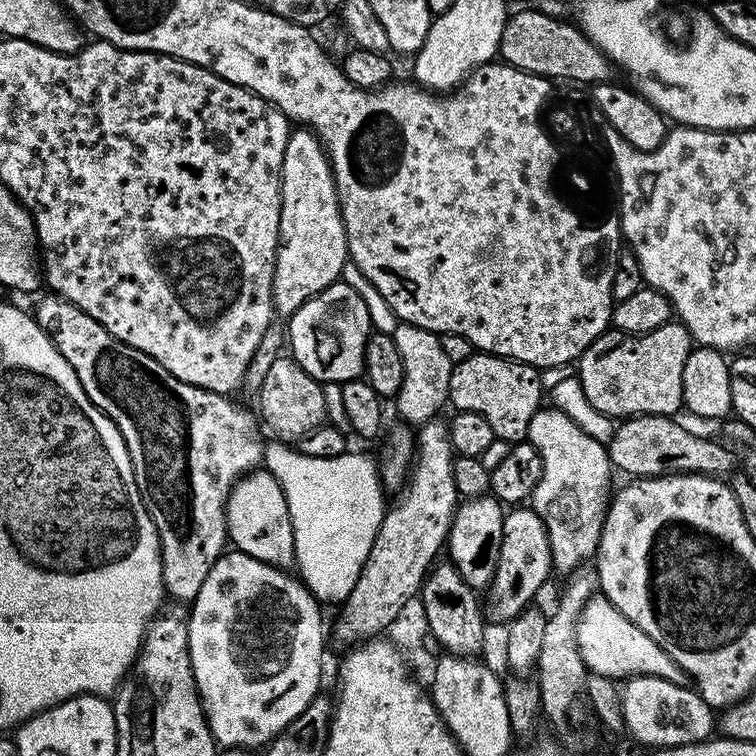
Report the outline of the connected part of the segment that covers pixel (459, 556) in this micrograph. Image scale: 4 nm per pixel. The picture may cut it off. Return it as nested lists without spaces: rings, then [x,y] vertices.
[[[489,494],[473,500],[464,500],[452,515],[452,525],[446,541],[447,559],[462,574],[464,581],[474,590],[487,589],[494,578],[498,564],[498,550],[502,546],[502,522],[505,509],[495,496]]]

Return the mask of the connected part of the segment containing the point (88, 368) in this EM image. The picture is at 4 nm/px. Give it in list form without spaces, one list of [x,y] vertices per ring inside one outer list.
[[[47,295],[34,304],[38,326],[52,339],[58,354],[70,362],[90,402],[94,402],[94,406],[98,406],[98,410],[102,410],[102,414],[106,414],[106,418],[118,426],[118,434],[122,434],[130,462],[134,466],[134,478],[138,482],[142,502],[160,535],[165,593],[171,599],[173,596],[176,600],[191,602],[196,599],[198,590],[202,590],[202,582],[206,582],[210,566],[214,566],[218,557],[224,555],[229,543],[224,513],[228,492],[240,477],[259,469],[264,460],[261,425],[257,417],[253,413],[252,417],[242,405],[231,404],[227,395],[190,386],[174,378],[174,374],[170,374],[166,366],[154,362],[150,354],[142,354],[142,350],[134,350],[134,346],[118,342],[118,338],[94,322],[90,314],[78,310],[78,306],[63,296]]]

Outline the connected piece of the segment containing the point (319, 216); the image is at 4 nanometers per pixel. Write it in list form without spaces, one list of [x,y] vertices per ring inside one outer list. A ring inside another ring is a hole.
[[[297,127],[289,131],[280,171],[280,246],[276,249],[272,282],[275,315],[291,318],[314,294],[337,283],[347,263],[346,226],[342,222],[328,156],[315,132]]]

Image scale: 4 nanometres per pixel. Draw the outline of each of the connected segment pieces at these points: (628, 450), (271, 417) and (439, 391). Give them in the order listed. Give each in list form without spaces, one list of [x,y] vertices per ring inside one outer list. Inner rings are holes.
[[[630,416],[615,425],[606,447],[613,469],[617,473],[625,472],[628,478],[673,476],[675,472],[724,478],[737,471],[738,456],[731,452],[731,447],[719,442],[682,430],[671,416]]]
[[[291,355],[277,356],[274,366],[270,366],[266,379],[258,393],[260,399],[259,419],[263,427],[273,432],[280,442],[299,442],[310,430],[320,427],[326,420],[326,405],[323,398],[324,385],[319,380],[310,378],[302,366]],[[268,427],[268,428],[267,428]]]
[[[399,321],[390,334],[398,354],[401,355],[403,378],[402,386],[394,397],[399,419],[410,426],[419,426],[426,421],[435,419],[438,410],[447,403],[450,374],[453,364],[443,351],[439,333],[414,326],[412,323]]]

